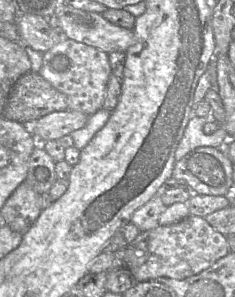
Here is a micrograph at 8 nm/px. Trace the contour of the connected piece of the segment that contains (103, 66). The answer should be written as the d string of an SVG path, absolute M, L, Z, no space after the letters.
M68 38L43 53L42 66L38 73L67 97L69 110L91 116L103 106L112 72L107 53Z

